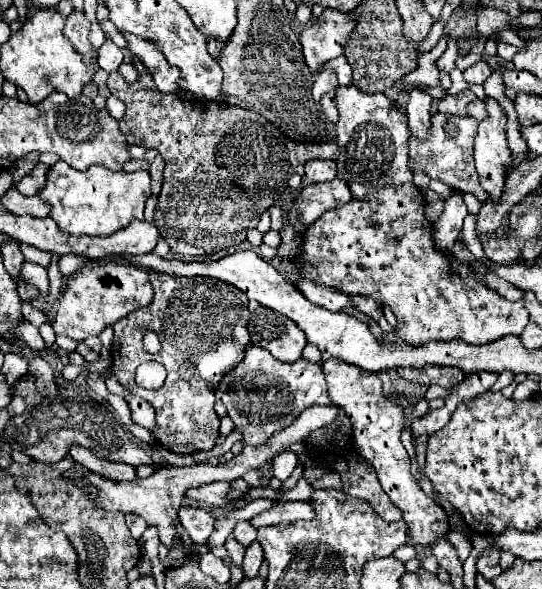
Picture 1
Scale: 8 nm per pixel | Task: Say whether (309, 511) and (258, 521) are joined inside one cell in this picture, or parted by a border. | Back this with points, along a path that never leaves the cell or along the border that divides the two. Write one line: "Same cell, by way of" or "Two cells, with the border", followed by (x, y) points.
Same cell, by way of (284, 513)

